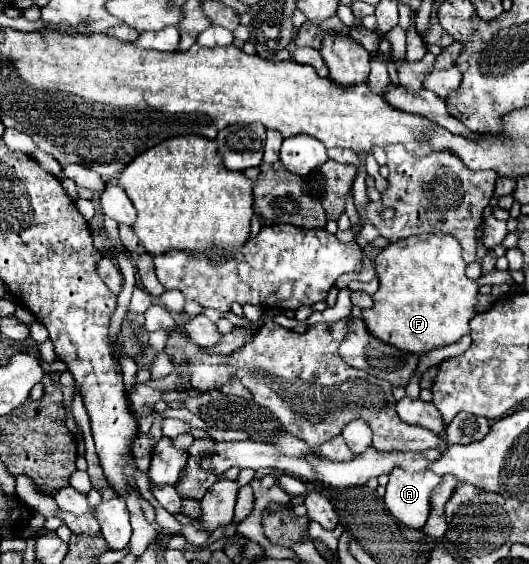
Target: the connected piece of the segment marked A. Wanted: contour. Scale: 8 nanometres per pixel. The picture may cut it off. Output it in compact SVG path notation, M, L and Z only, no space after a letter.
M394 468L386 486L384 504L388 512L406 528L420 530L430 514L430 492L442 482L434 472L402 472Z

